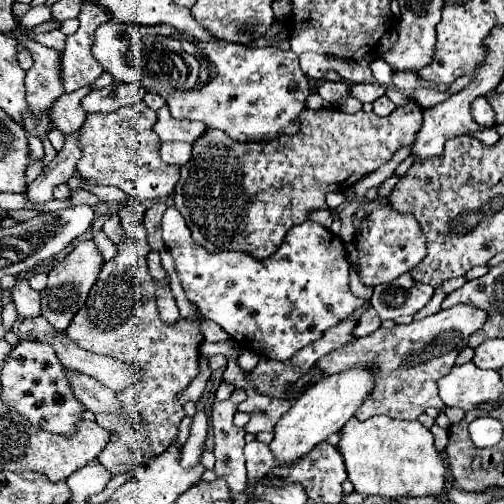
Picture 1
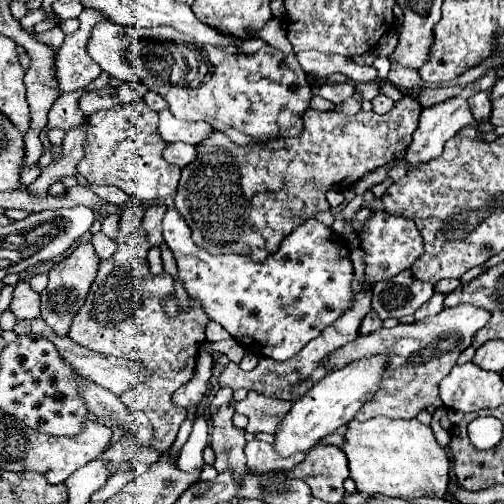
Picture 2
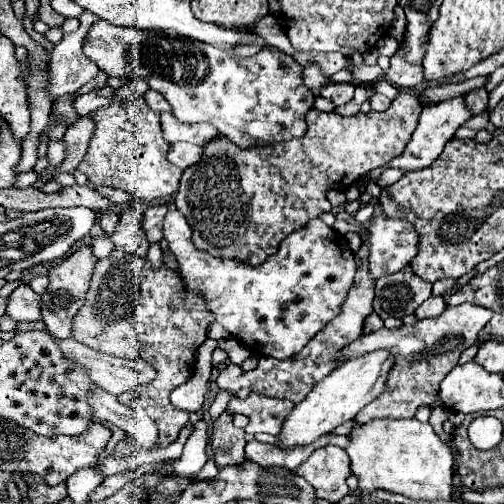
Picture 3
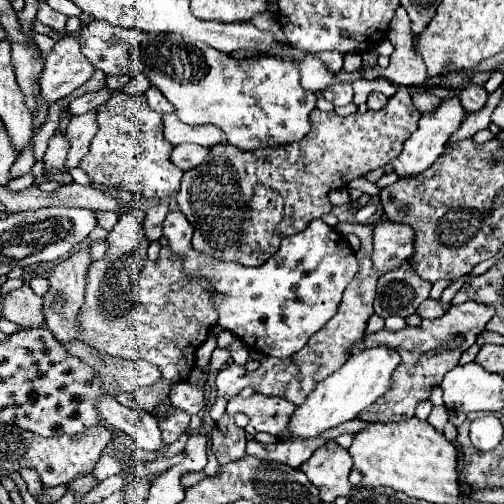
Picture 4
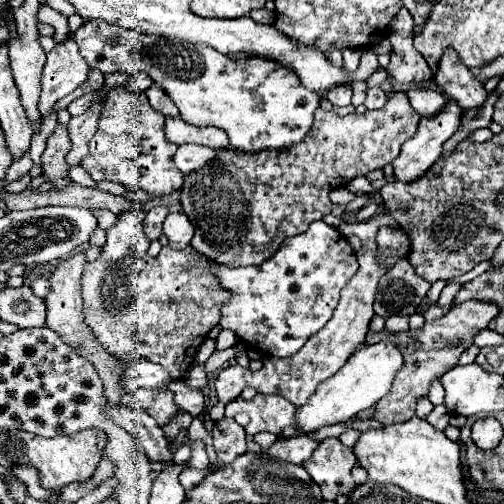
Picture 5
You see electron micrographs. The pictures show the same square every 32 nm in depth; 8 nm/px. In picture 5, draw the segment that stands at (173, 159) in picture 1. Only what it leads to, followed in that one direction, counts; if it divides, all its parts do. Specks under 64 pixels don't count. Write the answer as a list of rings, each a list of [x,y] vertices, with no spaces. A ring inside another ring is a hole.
[[[182,144],[174,156],[174,164],[184,174],[192,174],[196,170],[208,168],[208,164],[212,164],[214,160],[216,160],[216,150],[196,146],[196,144]]]

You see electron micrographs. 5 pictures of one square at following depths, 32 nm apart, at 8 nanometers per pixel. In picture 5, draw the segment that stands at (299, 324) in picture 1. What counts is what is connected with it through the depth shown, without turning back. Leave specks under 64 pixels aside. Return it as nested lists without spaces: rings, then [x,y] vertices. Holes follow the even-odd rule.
[[[178,212],[178,214],[166,216],[164,234],[168,236],[172,248],[184,250],[186,246],[190,246],[190,240],[194,236],[194,228],[192,228],[188,216],[184,216],[184,212]],[[322,220],[312,222],[304,234],[284,240],[280,250],[260,266],[224,268],[218,264],[212,264],[212,274],[218,276],[222,288],[228,288],[234,292],[234,298],[222,306],[220,324],[224,328],[234,330],[242,342],[246,342],[250,348],[266,356],[278,356],[278,358],[292,356],[304,346],[304,342],[312,334],[316,334],[328,324],[340,300],[342,286],[356,274],[356,270],[358,270],[356,254],[350,248],[348,240],[336,228],[328,226],[326,222]]]

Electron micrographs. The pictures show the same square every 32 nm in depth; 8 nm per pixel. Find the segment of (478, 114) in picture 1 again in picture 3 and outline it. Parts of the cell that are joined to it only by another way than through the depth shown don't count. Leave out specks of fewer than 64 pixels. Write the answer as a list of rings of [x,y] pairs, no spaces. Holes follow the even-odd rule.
[[[474,88],[474,90],[466,92],[464,94],[464,102],[466,102],[466,108],[472,114],[484,112],[486,106],[488,106],[488,92],[486,92],[486,88]]]

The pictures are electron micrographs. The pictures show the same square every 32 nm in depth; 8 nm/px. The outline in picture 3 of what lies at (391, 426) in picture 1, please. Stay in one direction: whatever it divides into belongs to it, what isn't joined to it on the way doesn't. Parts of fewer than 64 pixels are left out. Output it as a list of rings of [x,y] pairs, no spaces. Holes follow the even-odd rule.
[[[416,418],[372,420],[350,434],[346,452],[352,460],[352,472],[360,478],[358,488],[362,492],[384,488],[414,500],[454,500],[454,450],[430,424]]]

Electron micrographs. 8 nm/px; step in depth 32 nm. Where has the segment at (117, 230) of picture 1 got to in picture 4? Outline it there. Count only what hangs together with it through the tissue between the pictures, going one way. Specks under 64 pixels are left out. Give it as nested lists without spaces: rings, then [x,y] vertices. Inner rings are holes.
[[[98,210],[98,212],[94,212],[96,214],[96,218],[98,218],[98,224],[104,228],[104,230],[110,230],[114,224],[116,224],[116,220],[118,220],[118,214],[114,214],[114,212],[102,212],[102,210]]]

